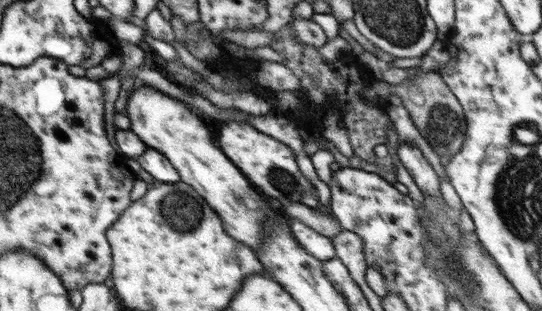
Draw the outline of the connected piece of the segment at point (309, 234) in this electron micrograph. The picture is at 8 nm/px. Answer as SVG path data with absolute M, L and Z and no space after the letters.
M289 219L289 225L292 236L310 255L322 261L336 257L331 239L316 233L297 219Z

